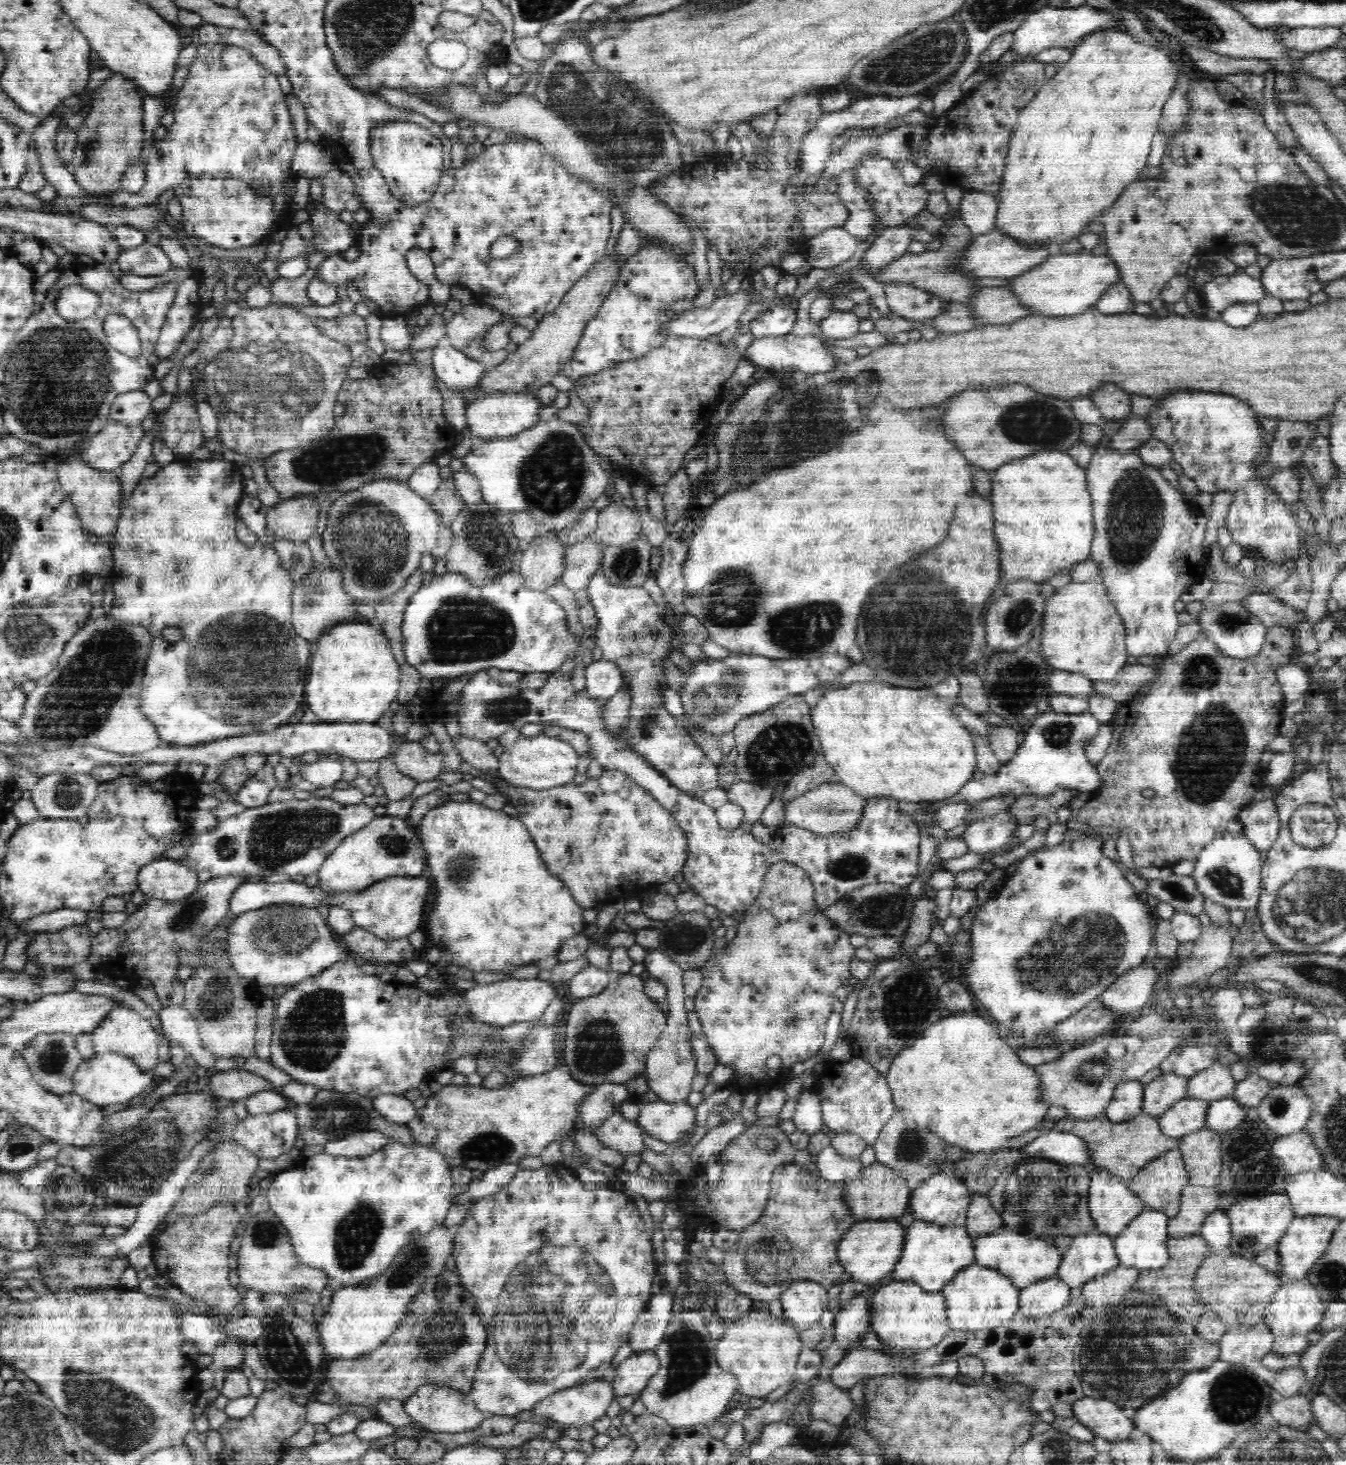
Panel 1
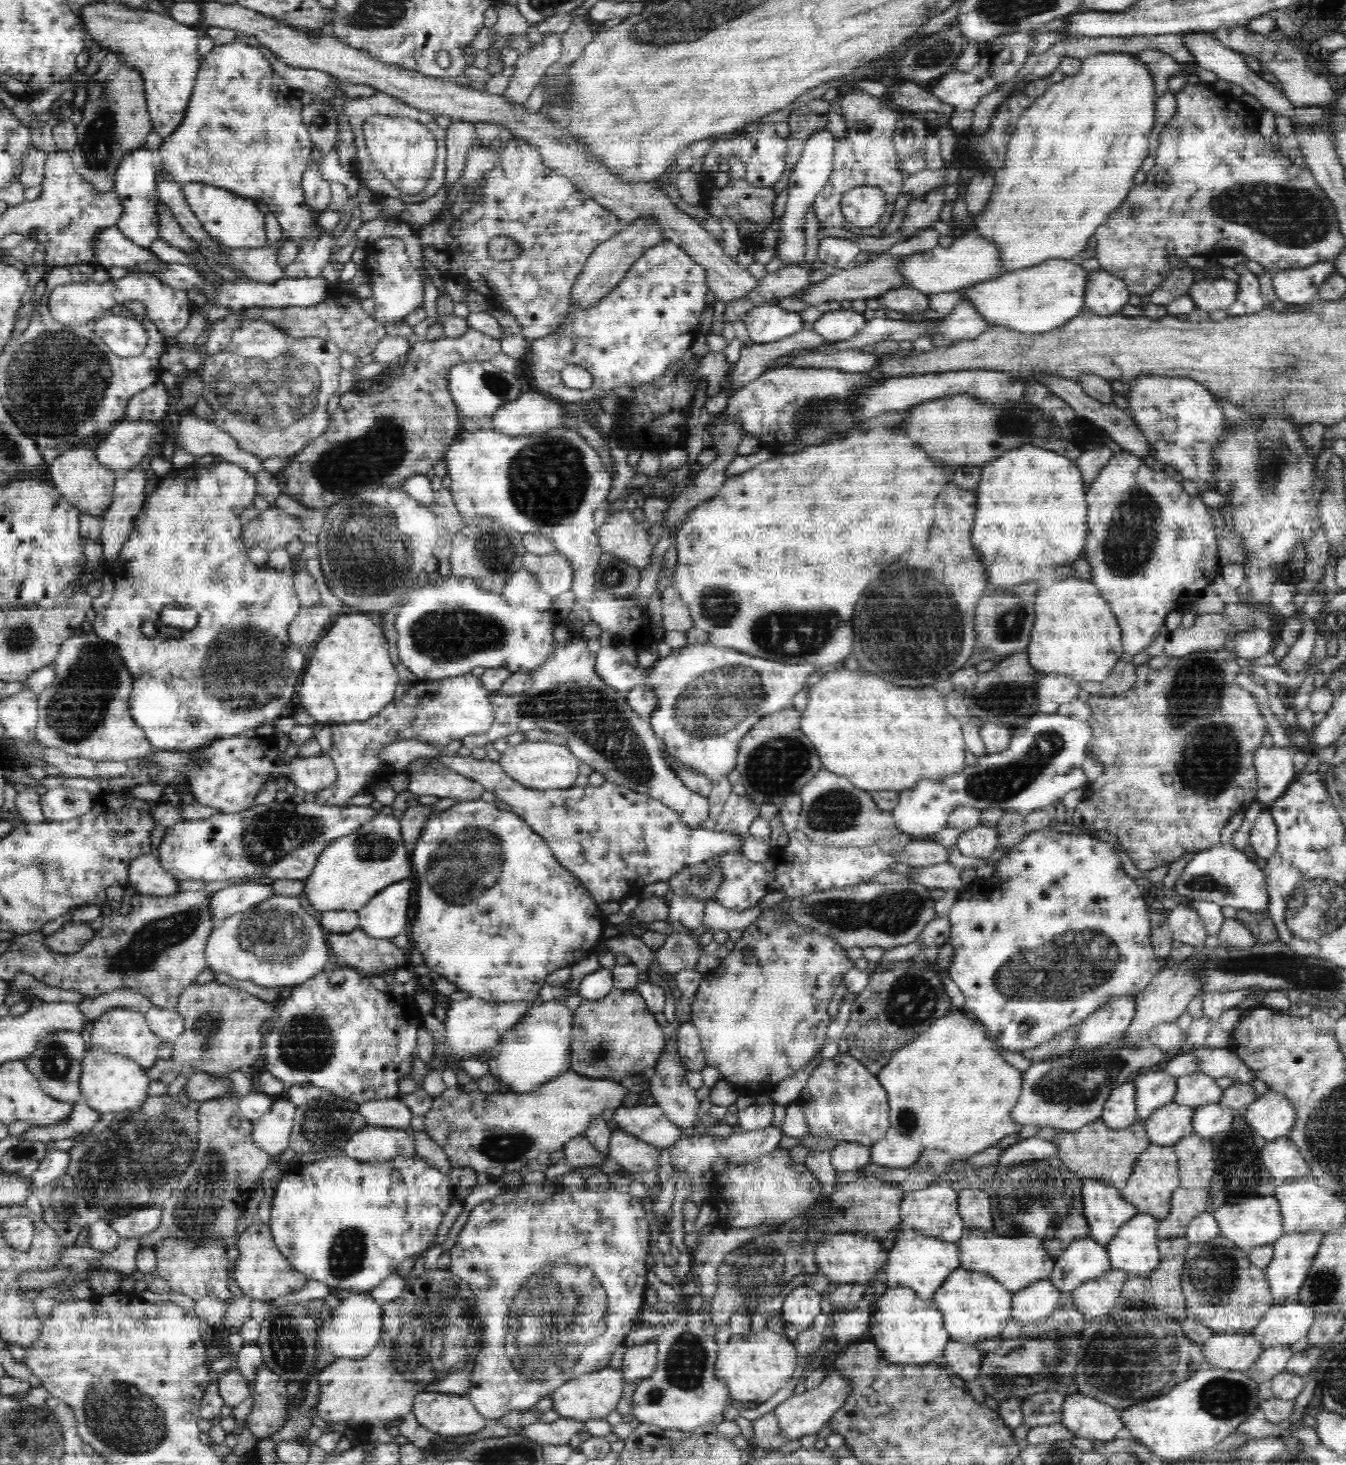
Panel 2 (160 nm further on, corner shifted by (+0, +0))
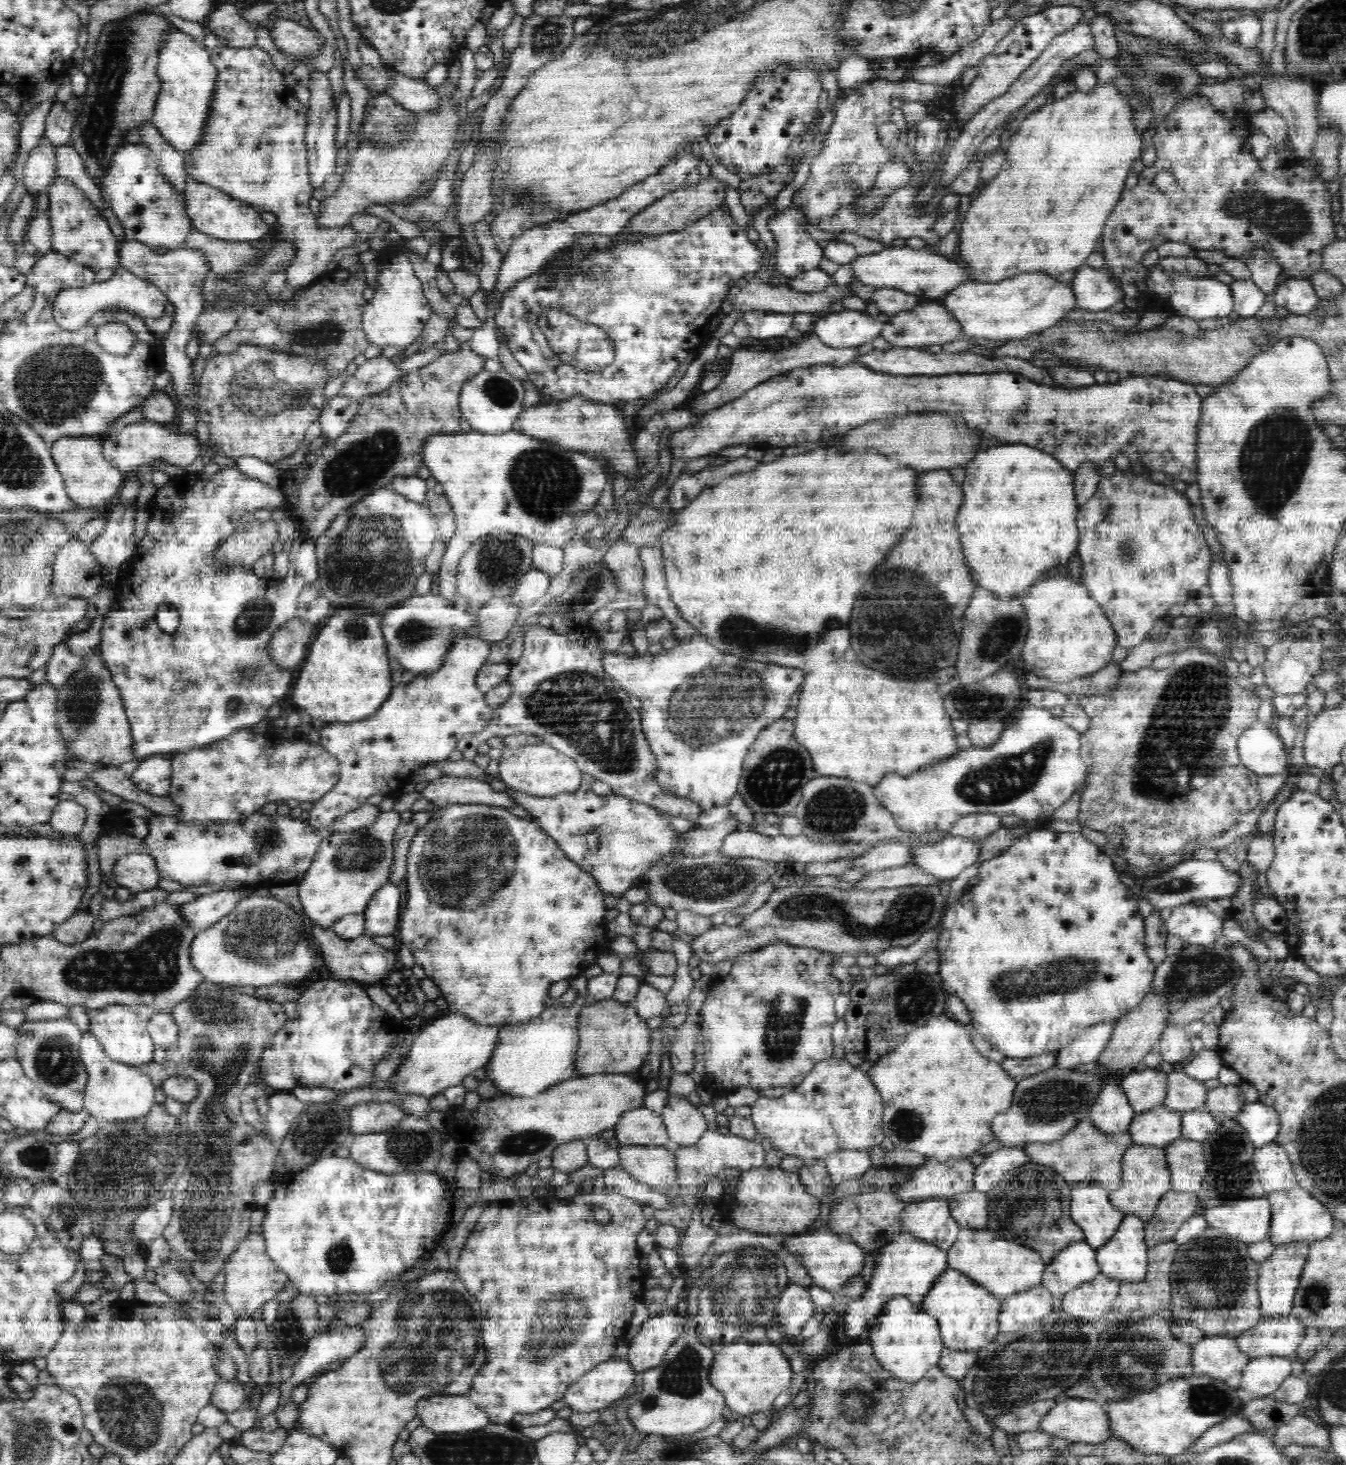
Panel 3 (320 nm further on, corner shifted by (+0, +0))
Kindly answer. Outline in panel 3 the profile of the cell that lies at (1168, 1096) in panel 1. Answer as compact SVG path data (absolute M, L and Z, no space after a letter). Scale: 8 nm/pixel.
M1141 1066L1123 1074L1118 1082L1128 1096L1135 1114L1151 1111L1164 1104L1168 1096L1168 1070L1166 1067L1147 1068Z

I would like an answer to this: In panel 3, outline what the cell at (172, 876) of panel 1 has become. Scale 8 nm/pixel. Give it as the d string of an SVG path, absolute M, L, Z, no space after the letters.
M148 853L124 855L115 862L112 875L112 885L128 888L132 893L155 889L162 878L154 857Z

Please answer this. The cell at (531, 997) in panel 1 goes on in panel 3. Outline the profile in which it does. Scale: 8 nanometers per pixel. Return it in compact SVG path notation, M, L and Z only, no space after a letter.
M460 1012L429 1016L418 1033L413 1035L413 1043L405 1061L399 1065L391 1077L388 1091L400 1095L424 1096L432 1099L444 1095L447 1088L463 1085L466 1077L482 1068L496 1048L501 1026L499 1024L476 1024L474 1020Z

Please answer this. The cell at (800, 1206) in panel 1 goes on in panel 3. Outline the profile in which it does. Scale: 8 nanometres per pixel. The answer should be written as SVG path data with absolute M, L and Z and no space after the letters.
M746 1246L728 1250L700 1274L698 1311L693 1325L698 1329L699 1340L706 1345L736 1342L750 1326L770 1324L776 1302L789 1285L787 1268L772 1251L761 1246Z

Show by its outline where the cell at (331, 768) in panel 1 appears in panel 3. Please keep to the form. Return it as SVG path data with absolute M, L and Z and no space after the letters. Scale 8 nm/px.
M244 728L216 744L195 747L173 757L171 786L166 795L179 806L175 820L186 825L213 826L244 821L266 804L278 800L320 800L340 780L339 770L336 757L321 744L302 738L272 744L264 734L254 734Z

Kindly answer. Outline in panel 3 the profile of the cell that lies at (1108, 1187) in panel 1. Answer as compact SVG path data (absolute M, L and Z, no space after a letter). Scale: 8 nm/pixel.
M1078 1184L1071 1190L1072 1221L1083 1230L1085 1241L1099 1249L1114 1236L1126 1215L1109 1200L1103 1184Z

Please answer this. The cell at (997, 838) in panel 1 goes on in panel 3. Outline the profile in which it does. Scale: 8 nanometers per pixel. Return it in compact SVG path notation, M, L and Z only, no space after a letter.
M947 834L935 844L910 847L909 864L926 871L926 874L939 880L956 879L964 870L977 861L980 854L980 842L974 842L964 836Z

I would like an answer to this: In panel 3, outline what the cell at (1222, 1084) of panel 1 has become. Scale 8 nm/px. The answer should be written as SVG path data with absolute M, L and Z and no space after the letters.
M1168 1070L1168 1096L1163 1106L1173 1112L1184 1113L1204 1108L1208 1092L1202 1081L1187 1076L1184 1072Z

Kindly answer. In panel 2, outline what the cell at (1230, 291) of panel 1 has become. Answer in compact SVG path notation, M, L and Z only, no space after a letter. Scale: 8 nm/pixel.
M1224 277L1216 280L1200 279L1188 290L1187 294L1194 301L1195 308L1207 312L1225 309L1235 302L1239 294L1239 284Z

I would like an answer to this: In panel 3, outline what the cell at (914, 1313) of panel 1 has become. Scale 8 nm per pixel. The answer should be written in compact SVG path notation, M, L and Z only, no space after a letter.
M894 1296L884 1304L873 1321L868 1340L876 1361L896 1378L910 1383L928 1376L932 1368L938 1367L945 1349L936 1317L907 1296Z

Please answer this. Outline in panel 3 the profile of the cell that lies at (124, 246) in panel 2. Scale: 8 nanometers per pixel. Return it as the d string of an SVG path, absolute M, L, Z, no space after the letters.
M126 239L122 244L117 245L120 267L155 284L167 296L167 301L174 306L173 323L162 339L164 367L171 374L170 382L178 412L175 423L183 429L183 432L195 432L199 417L199 394L194 389L194 377L192 377L194 360L186 355L186 346L192 339L194 323L205 310L202 286L208 272L211 272L209 263L206 256L194 248L183 247L170 250L166 254L156 254L153 248L135 240Z

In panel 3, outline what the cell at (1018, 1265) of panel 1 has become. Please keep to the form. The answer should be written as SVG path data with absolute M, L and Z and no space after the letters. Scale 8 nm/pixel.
M962 1227L954 1244L947 1250L948 1266L970 1276L976 1284L982 1284L988 1292L1002 1300L1040 1285L1047 1268L1040 1253L994 1234L988 1229Z

